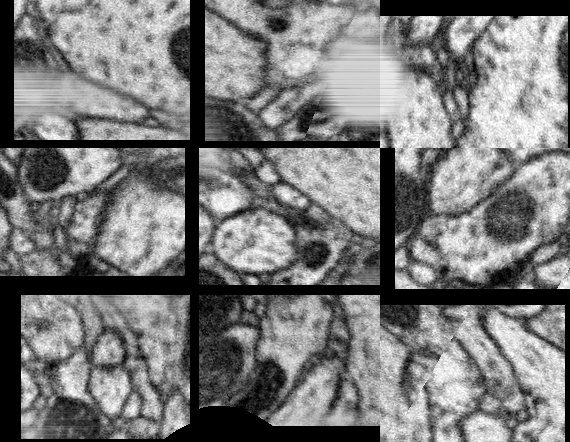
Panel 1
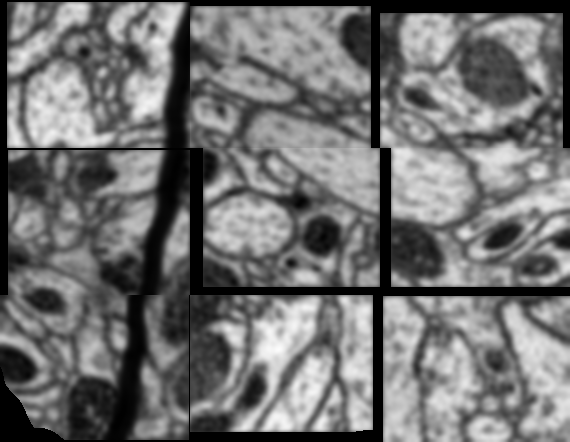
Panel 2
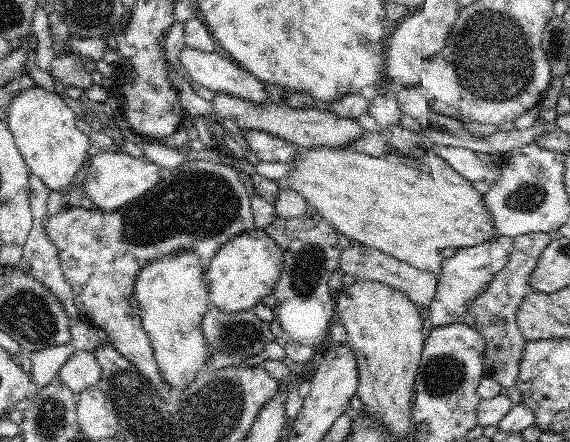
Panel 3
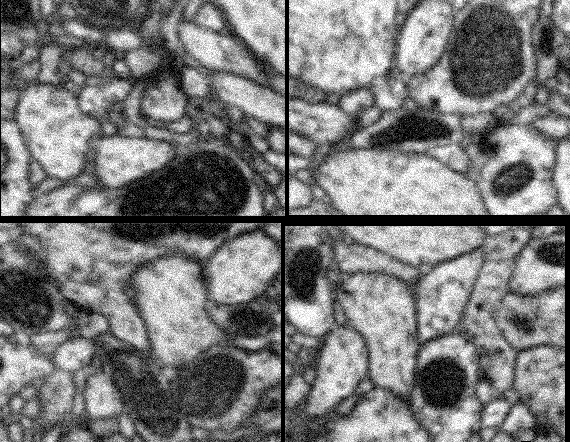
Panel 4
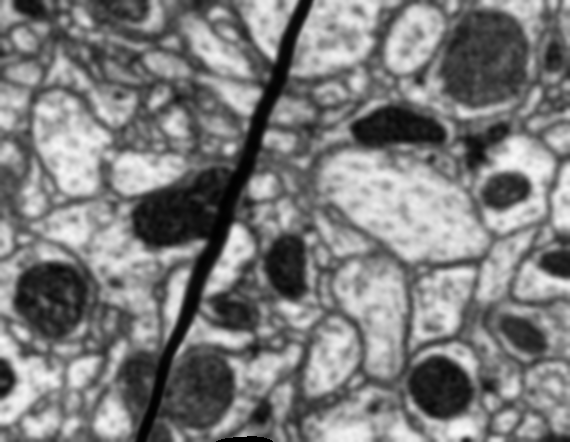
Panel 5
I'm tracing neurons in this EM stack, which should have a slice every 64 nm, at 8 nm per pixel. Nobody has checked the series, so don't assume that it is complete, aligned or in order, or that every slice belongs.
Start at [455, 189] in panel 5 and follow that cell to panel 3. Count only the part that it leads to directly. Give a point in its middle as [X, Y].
[390, 206]

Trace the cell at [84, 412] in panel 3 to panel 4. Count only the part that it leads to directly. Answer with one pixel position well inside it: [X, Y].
[103, 399]

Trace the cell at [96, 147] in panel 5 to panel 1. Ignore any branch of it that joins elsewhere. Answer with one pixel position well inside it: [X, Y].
[420, 130]

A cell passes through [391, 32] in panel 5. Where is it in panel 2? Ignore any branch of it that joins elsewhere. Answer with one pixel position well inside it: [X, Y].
[428, 35]

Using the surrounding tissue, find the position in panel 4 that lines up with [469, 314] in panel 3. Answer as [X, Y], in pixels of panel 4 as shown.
[455, 322]

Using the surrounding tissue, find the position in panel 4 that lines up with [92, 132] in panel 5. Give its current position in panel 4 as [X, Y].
[80, 124]

